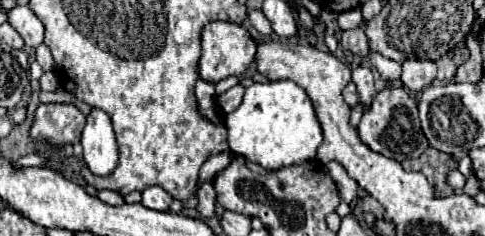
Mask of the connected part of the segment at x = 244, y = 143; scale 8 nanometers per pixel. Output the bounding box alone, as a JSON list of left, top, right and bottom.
[225,79,323,171]

